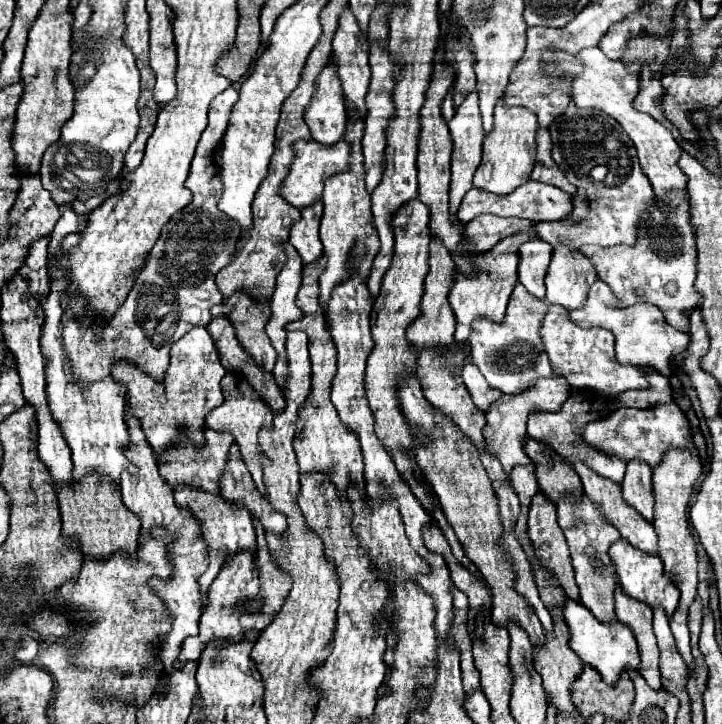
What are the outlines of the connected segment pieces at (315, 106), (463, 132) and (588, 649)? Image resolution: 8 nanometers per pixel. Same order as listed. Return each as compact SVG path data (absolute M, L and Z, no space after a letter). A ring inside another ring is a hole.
M331 58L325 72L317 78L317 92L305 110L305 122L313 140L321 146L331 146L343 138L347 119L341 82L337 80L335 60Z
M477 90L465 96L463 104L455 110L453 120L449 122L449 132L453 138L453 152L451 152L451 190L449 190L449 204L451 212L457 214L457 208L463 200L463 196L473 188L471 180L475 170L481 164L481 144L483 144L483 126L481 126L481 114L479 114L479 96Z
M567 600L567 604L565 604L565 620L569 624L573 652L585 664L593 666L601 674L605 684L615 686L623 672L639 668L639 650L637 650L635 636L619 620L613 620L611 624L601 624L599 620L595 620L595 616L583 604L573 602L573 600Z

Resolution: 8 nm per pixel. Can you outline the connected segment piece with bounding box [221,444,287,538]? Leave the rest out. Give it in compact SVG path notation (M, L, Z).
M233 444L233 448L229 450L229 464L221 478L221 496L231 504L239 504L247 508L251 518L259 520L265 532L273 532L279 538L283 536L287 528L287 520L283 514L273 512L267 498L259 496L249 476L249 470L245 468L245 462L239 458L237 444Z

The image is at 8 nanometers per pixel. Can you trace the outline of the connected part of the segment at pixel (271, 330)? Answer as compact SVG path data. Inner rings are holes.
M283 242L283 250L287 256L287 262L277 276L275 294L271 298L271 316L269 316L265 330L277 352L277 364L273 370L273 378L279 384L279 388L285 392L285 382L287 382L287 362L285 362L287 330L285 330L285 326L289 322L301 320L301 316L303 316L303 312L295 304L295 296L297 296L297 290L301 284L303 264L301 264L301 256L297 254L295 248L291 248L289 242Z

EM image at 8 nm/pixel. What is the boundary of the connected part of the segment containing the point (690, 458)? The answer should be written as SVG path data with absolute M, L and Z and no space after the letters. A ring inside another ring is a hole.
M673 448L669 450L661 464L653 470L653 494L655 494L655 532L659 536L659 550L661 560L665 564L665 576L671 578L671 582L679 588L681 600L671 616L671 632L675 636L677 650L687 666L693 664L693 656L689 650L689 628L687 628L687 610L697 598L697 552L695 552L695 540L689 532L689 498L693 494L693 486L701 474L701 460L695 452Z

